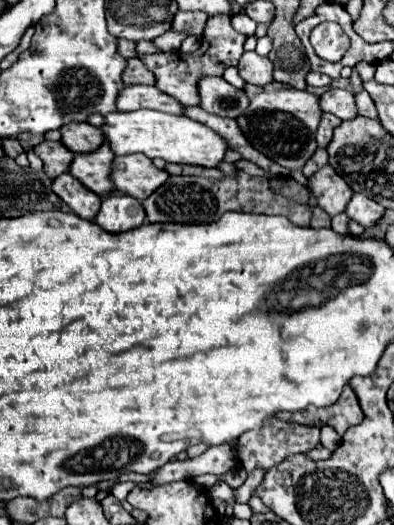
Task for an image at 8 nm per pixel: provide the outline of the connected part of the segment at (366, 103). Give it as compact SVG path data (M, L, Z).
M366 91L356 93L356 107L358 107L358 113L360 113L362 117L378 119L378 111L376 111L376 107L374 107L374 101L370 99L370 95L366 95Z

